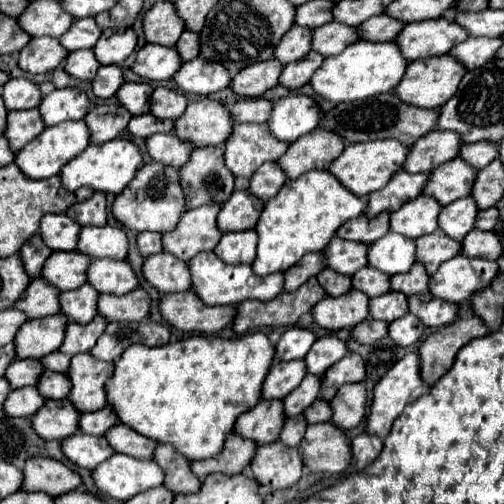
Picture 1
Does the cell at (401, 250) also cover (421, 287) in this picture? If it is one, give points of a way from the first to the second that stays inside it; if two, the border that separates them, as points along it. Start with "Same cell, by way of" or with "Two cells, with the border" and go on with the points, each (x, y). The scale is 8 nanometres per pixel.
Two cells, with the border (390, 277), (393, 277), (395, 274), (408, 272), (413, 267), (413, 264), (416, 261)

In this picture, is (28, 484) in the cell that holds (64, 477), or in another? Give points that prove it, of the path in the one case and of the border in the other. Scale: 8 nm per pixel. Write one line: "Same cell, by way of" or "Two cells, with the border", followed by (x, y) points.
Same cell, by way of (64, 478)

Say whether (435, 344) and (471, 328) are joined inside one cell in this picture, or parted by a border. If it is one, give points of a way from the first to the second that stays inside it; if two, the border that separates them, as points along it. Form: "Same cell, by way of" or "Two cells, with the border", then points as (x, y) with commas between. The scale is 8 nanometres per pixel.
Same cell, by way of (453, 338)

